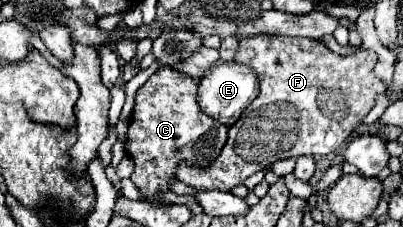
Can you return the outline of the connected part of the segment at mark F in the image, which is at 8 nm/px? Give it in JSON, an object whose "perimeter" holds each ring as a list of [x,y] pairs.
{"perimeter":[[[255,35],[247,39],[239,39],[239,49],[235,53],[235,61],[251,67],[261,85],[259,97],[243,111],[239,123],[229,129],[229,137],[219,157],[209,167],[195,167],[191,161],[179,161],[175,169],[175,177],[191,185],[195,189],[217,189],[229,191],[241,185],[249,175],[257,171],[265,171],[271,163],[279,159],[303,157],[303,155],[329,155],[339,149],[341,143],[355,131],[355,125],[373,109],[377,95],[385,93],[383,81],[373,73],[377,63],[377,53],[361,49],[351,55],[337,55],[329,51],[323,43],[307,37],[271,37],[271,35]]]}

